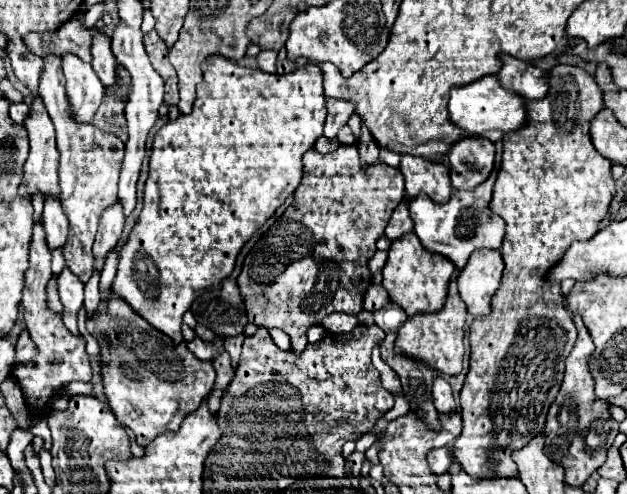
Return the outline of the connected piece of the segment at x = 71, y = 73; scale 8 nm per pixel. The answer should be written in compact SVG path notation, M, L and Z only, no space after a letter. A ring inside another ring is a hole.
M63 54L63 74L67 78L67 96L77 112L79 120L93 120L97 108L103 102L103 84L97 80L89 62L83 62L75 54Z

